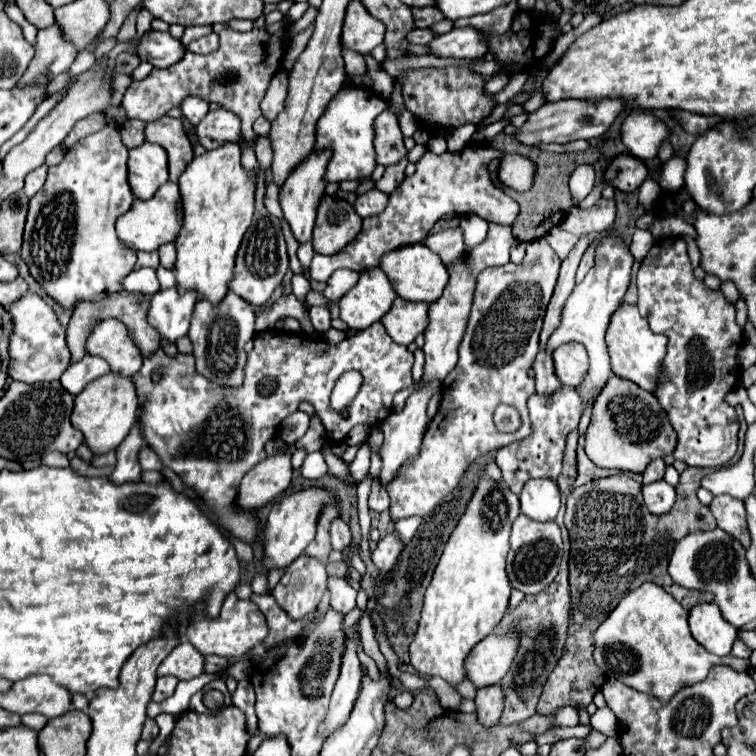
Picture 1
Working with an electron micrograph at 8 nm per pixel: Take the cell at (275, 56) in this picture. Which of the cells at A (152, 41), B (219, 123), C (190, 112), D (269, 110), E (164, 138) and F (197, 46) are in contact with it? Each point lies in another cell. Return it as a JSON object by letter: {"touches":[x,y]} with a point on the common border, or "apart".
{"A":{"touches":[172,64]},"B":{"touches":[233,114]},"C":{"touches":[193,97]},"D":{"touches":[265,92]},"E":{"touches":[157,119]},"F":{"touches":[207,54]}}

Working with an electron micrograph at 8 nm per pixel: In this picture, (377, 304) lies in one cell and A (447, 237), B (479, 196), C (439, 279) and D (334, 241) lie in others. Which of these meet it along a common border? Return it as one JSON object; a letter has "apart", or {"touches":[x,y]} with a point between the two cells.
{"A":"apart","B":{"touches":[368,268]},"C":{"touches":[388,279]},"D":"apart"}

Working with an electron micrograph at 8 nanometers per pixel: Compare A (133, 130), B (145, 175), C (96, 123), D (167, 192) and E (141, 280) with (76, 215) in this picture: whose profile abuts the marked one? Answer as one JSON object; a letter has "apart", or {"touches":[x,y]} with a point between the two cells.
{"A":{"touches":[121,140]},"B":{"touches":[127,176]},"C":{"touches":[85,137]},"D":{"touches":[115,231]},"E":{"touches":[126,277]}}

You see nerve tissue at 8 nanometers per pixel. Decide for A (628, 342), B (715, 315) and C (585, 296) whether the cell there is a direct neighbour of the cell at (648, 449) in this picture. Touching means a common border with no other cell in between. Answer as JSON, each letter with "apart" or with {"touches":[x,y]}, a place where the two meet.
{"A":{"touches":[634,382]},"B":{"touches":[669,421]},"C":{"touches":[602,388]}}

